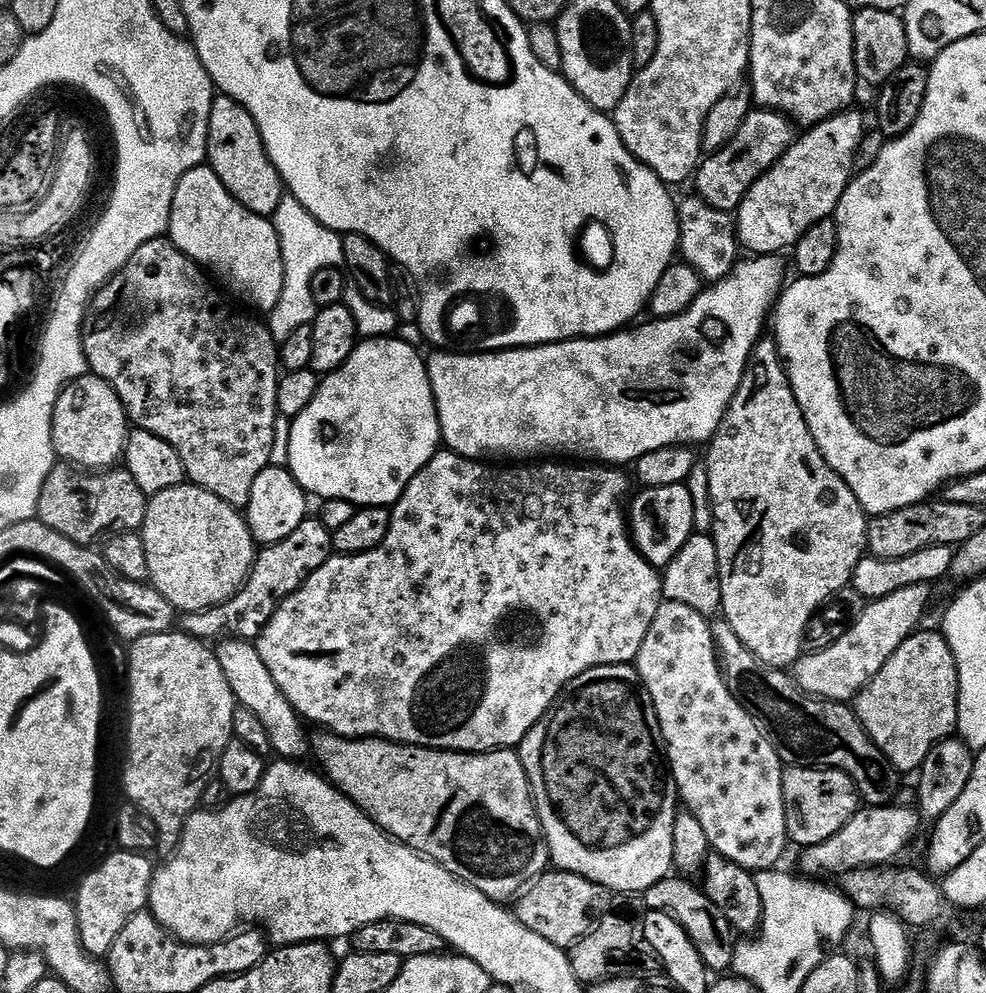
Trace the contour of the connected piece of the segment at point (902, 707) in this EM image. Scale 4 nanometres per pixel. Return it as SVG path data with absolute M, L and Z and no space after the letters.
M917 630L898 646L896 653L878 670L878 674L860 691L854 701L854 711L872 742L880 747L885 758L901 774L915 773L926 762L936 744L956 732L960 705L960 679L954 654L948 640L939 631Z

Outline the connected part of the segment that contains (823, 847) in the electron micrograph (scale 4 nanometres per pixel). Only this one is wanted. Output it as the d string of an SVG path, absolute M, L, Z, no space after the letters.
M867 805L856 812L850 820L825 842L801 851L799 871L808 878L843 877L845 872L859 868L886 866L898 857L917 834L922 817L917 809L891 805Z

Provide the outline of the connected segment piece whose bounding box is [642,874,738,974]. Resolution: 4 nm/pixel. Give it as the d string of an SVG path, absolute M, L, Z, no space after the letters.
M673 874L662 882L650 886L650 890L642 893L644 908L654 912L665 912L670 918L681 924L682 930L698 946L698 954L702 954L702 962L708 967L709 973L724 974L732 967L732 959L736 953L738 936L732 929L732 924L726 920L726 915L718 910L710 900L703 887L692 885L693 881Z

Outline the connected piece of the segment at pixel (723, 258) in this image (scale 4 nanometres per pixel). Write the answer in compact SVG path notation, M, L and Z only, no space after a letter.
M691 194L678 204L680 214L679 255L683 263L692 267L700 275L701 281L714 285L725 280L736 269L742 256L740 235L736 232L736 218L733 213L723 212L710 206L699 195Z

